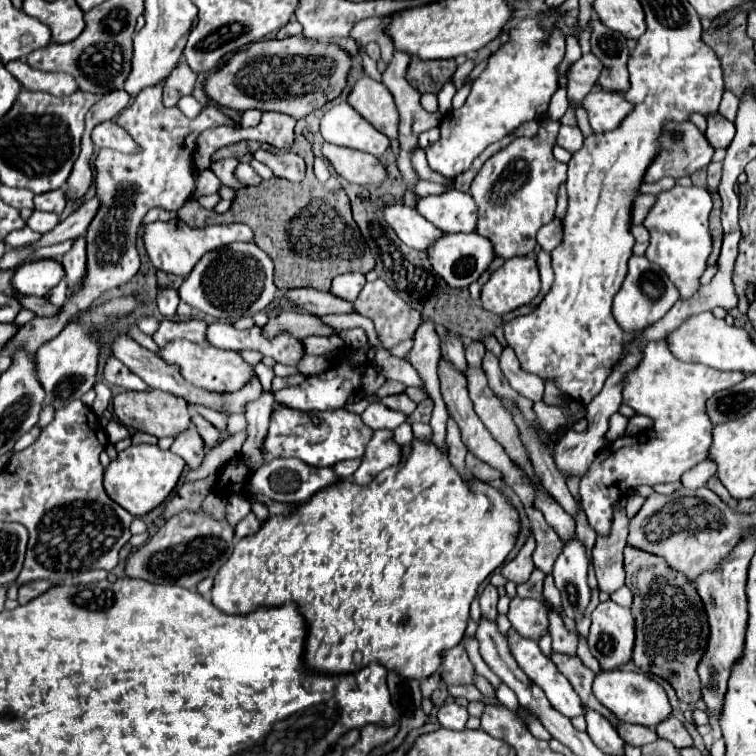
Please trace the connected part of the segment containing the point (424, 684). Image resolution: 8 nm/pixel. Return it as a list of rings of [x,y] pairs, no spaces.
[[[434,673],[428,679],[421,682],[420,688],[423,698],[430,697],[432,693],[438,689],[441,679],[438,673]]]

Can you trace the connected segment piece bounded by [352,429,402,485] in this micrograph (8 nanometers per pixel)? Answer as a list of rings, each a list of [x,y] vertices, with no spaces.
[[[378,429],[374,431],[366,453],[362,457],[362,465],[354,471],[352,481],[358,485],[368,485],[382,469],[398,465],[402,459],[402,447],[392,439],[392,431]]]

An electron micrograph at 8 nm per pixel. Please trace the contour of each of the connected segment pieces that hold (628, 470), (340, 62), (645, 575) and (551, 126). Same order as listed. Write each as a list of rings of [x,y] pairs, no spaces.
[[[666,341],[646,343],[642,349],[640,363],[624,375],[624,389],[622,389],[622,403],[630,405],[638,415],[646,415],[652,419],[652,427],[646,433],[646,439],[642,437],[620,437],[610,443],[606,453],[600,453],[596,457],[596,463],[592,465],[592,471],[580,481],[580,495],[582,495],[582,507],[588,515],[590,525],[596,533],[608,533],[608,525],[612,521],[612,503],[616,503],[618,495],[626,495],[634,485],[658,485],[658,483],[672,483],[682,477],[684,471],[692,469],[700,461],[706,459],[708,447],[712,443],[712,423],[706,413],[706,401],[720,389],[732,387],[740,383],[744,375],[732,373],[732,371],[718,371],[706,365],[696,363],[682,363],[674,357],[674,353],[668,349]]]
[[[302,35],[286,37],[282,41],[268,39],[246,47],[246,51],[234,53],[224,67],[208,77],[204,89],[212,101],[228,109],[278,111],[302,119],[316,109],[322,109],[344,91],[350,65],[350,53],[336,43],[320,43]]]
[[[634,547],[624,549],[624,567],[626,585],[634,593],[634,665],[644,673],[664,677],[676,689],[680,701],[696,703],[700,699],[700,679],[696,675],[696,663],[700,661],[700,655],[704,655],[708,641],[708,623],[696,587],[688,583],[684,575],[676,575],[676,571],[664,565],[664,559],[656,559],[656,555],[636,551]]]
[[[546,119],[540,125],[540,129],[538,129],[538,133],[534,137],[514,139],[508,147],[504,147],[498,153],[494,153],[482,165],[480,173],[472,181],[470,193],[476,199],[476,205],[478,205],[478,211],[480,211],[476,233],[492,239],[494,251],[496,251],[498,257],[510,259],[510,257],[516,257],[516,255],[530,255],[534,251],[534,247],[536,247],[536,233],[538,233],[538,229],[554,219],[558,187],[560,187],[560,183],[566,181],[566,165],[556,161],[554,155],[552,155],[552,147],[556,143],[558,127],[560,127],[558,121]]]

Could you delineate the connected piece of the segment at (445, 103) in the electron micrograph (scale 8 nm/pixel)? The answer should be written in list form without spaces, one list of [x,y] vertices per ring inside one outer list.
[[[448,81],[448,85],[444,85],[438,93],[438,103],[440,103],[440,113],[442,115],[448,115],[452,111],[452,99],[456,92],[457,90],[454,89],[452,81]]]

